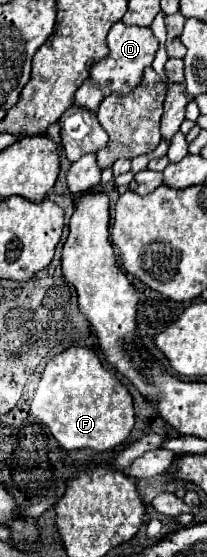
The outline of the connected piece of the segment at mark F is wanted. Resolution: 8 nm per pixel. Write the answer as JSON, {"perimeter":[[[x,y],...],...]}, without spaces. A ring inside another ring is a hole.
{"perimeter":[[[72,346],[46,364],[30,410],[48,424],[64,450],[110,450],[122,444],[134,426],[132,396],[114,373],[102,366],[100,358],[84,346]]]}

